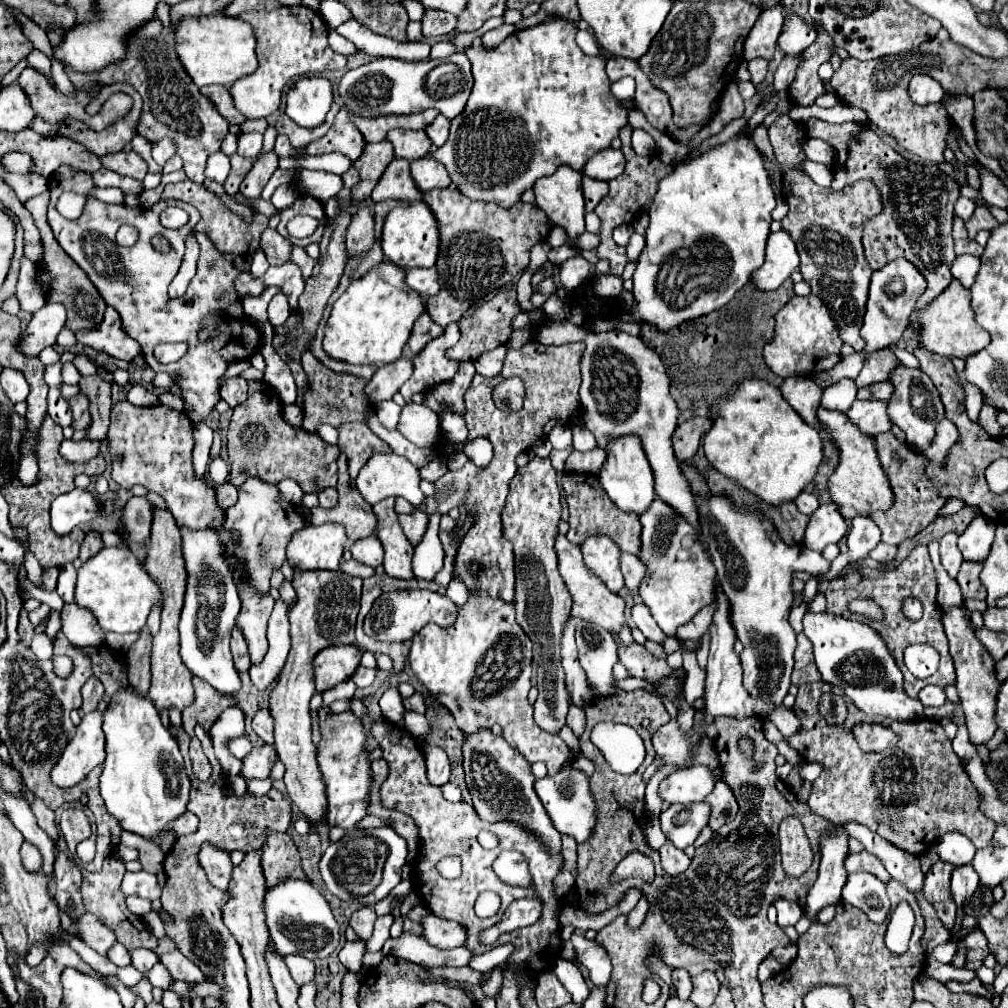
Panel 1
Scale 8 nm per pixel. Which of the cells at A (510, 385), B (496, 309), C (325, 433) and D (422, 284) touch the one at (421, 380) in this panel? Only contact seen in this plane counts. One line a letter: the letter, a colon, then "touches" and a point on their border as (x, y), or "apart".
A: apart
B: touches (453, 344)
C: apart
D: apart

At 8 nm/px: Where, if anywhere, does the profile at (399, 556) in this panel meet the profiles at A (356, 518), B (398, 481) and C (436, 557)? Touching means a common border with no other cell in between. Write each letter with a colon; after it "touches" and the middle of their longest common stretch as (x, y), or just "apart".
A: touches (373, 517)
B: touches (384, 498)
C: touches (411, 562)

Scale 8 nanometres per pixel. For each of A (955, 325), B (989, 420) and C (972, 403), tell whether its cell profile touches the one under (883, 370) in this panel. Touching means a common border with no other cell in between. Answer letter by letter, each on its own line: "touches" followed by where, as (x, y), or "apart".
A: apart
B: apart
C: apart

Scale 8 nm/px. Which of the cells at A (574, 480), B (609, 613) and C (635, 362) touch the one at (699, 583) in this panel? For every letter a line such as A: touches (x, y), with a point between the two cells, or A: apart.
A: touches (639, 534)
B: apart
C: touches (679, 512)

